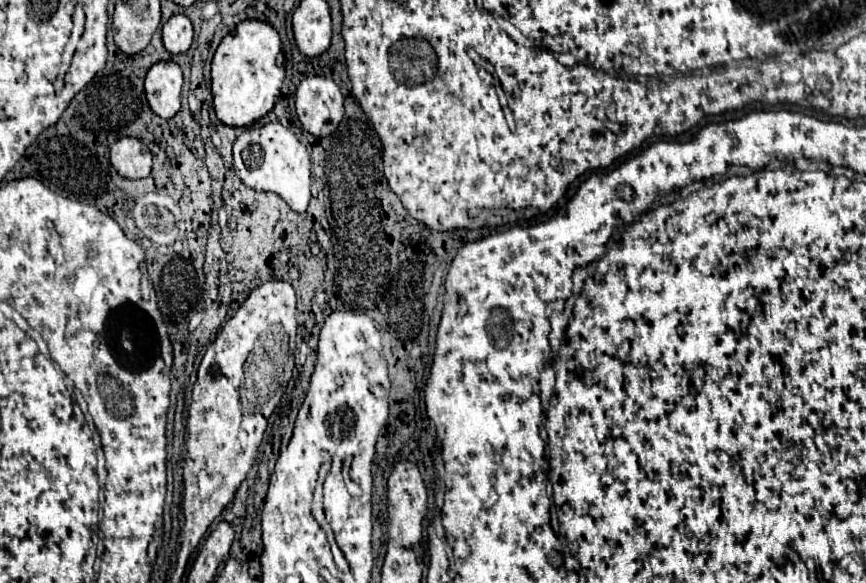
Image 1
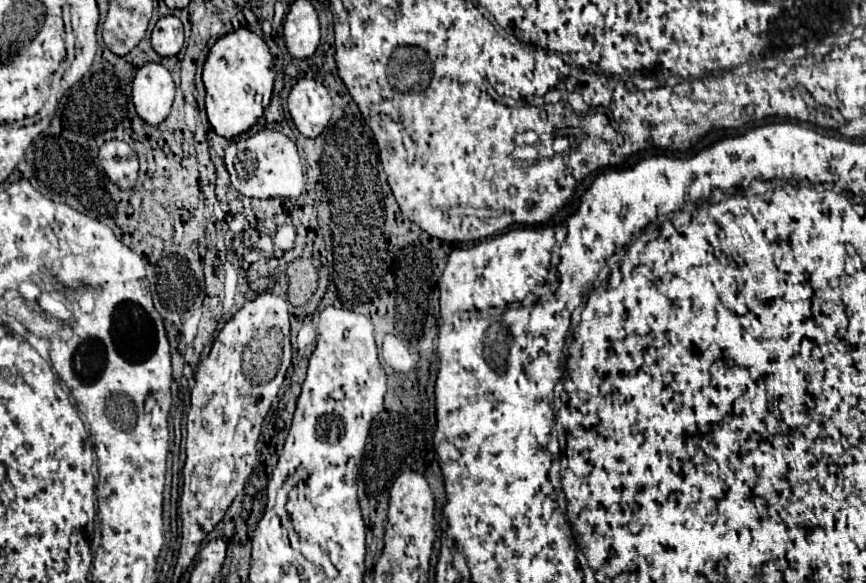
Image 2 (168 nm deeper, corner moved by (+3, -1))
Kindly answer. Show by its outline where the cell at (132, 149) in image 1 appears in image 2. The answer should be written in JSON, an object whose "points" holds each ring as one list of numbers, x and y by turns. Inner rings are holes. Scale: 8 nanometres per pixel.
{"points":[[107,141,99,149,99,163,109,177,111,183,115,183,119,189,133,189,137,181,139,161,137,153,125,143,125,141]]}

